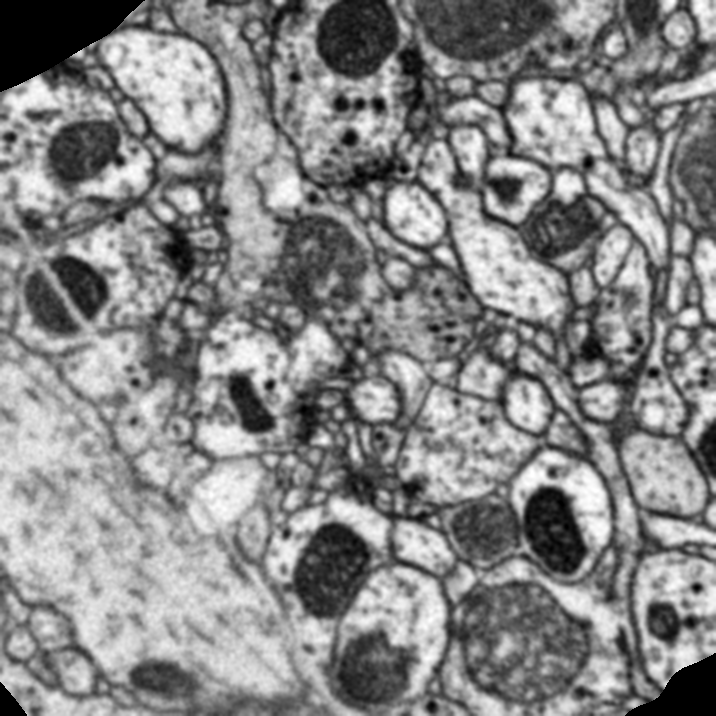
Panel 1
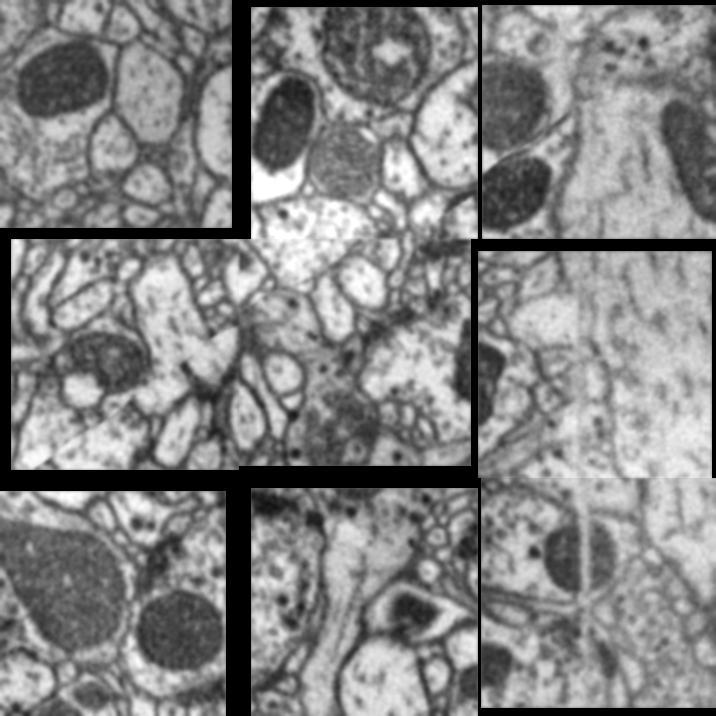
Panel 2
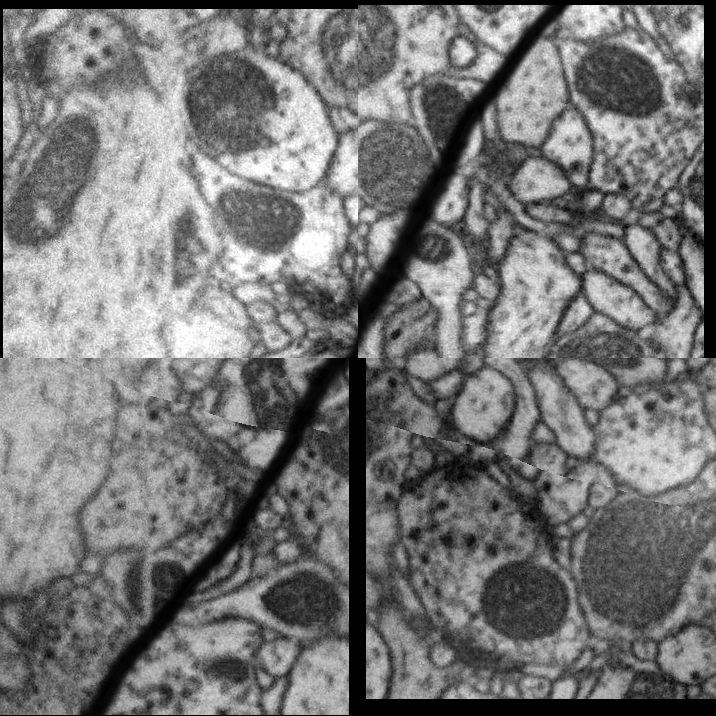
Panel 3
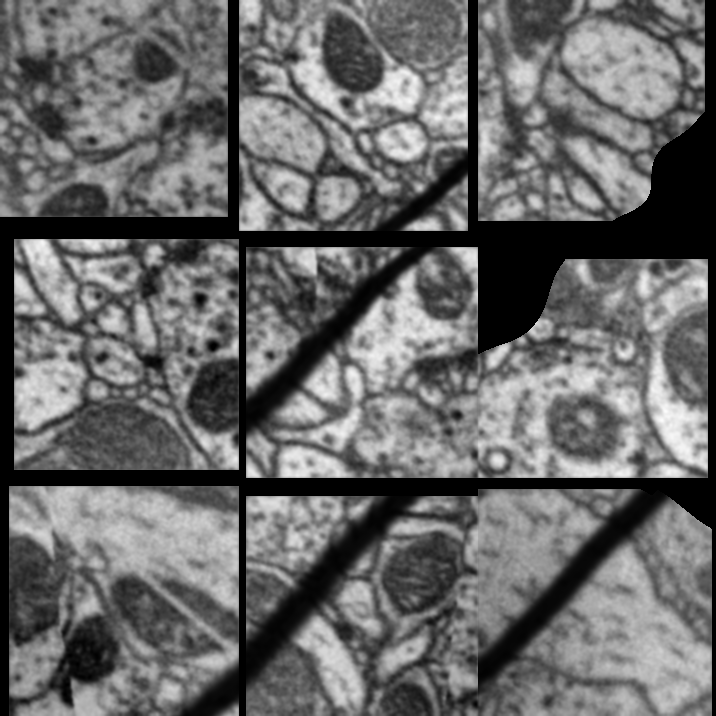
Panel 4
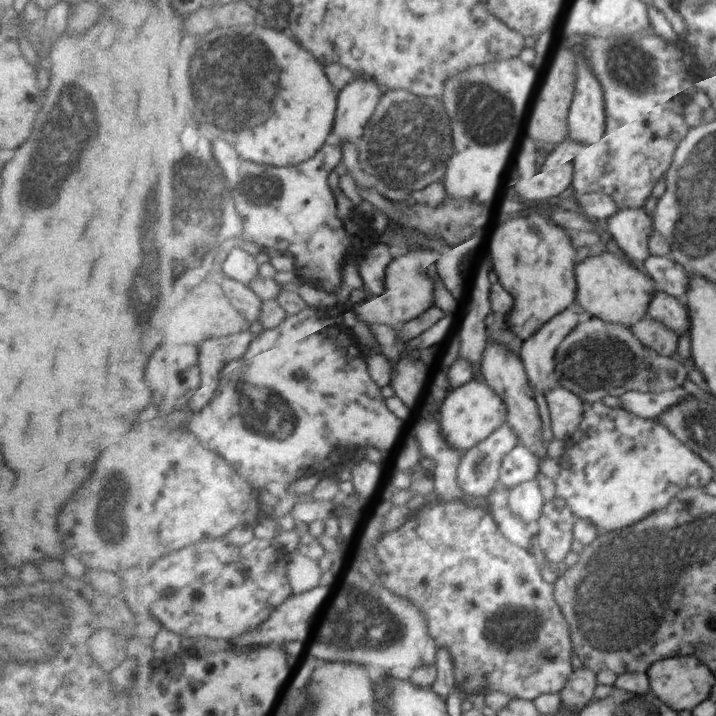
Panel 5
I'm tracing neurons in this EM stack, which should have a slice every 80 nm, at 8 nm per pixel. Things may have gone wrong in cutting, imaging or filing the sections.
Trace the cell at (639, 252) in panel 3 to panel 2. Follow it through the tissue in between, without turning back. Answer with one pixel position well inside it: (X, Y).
(37, 315)

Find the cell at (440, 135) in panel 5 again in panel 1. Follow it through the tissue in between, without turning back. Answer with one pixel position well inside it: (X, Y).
(483, 533)

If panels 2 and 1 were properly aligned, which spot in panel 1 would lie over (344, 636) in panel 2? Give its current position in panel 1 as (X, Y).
(236, 104)

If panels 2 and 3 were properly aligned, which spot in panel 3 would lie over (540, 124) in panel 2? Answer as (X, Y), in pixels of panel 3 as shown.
(187, 126)

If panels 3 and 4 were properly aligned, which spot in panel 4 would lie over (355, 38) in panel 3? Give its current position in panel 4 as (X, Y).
(587, 411)

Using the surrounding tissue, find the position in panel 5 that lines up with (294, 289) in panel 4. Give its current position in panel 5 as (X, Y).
(346, 214)

